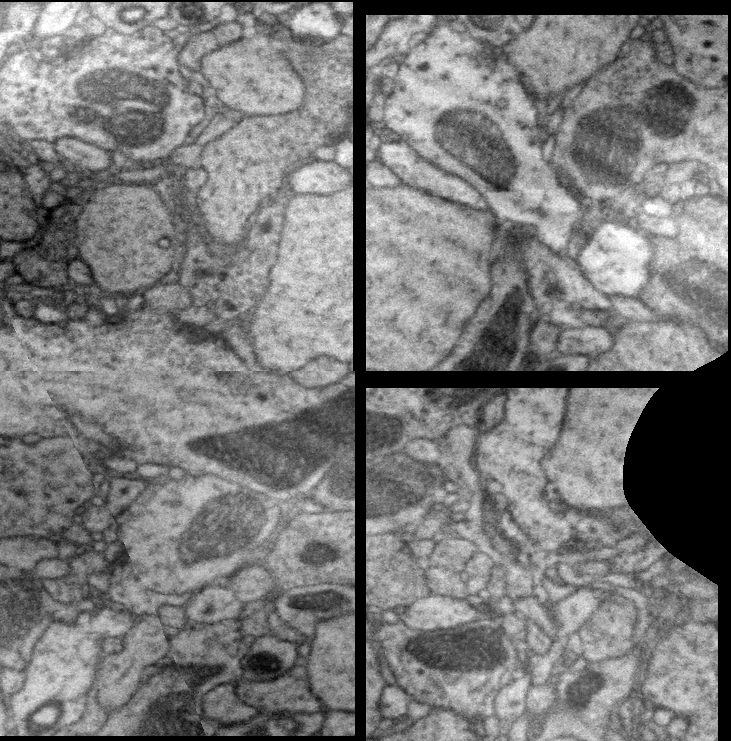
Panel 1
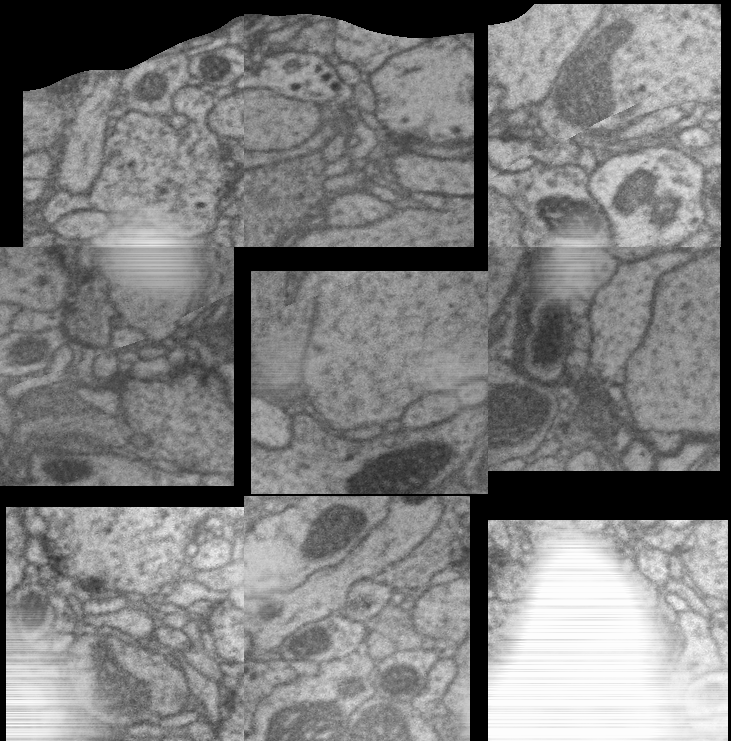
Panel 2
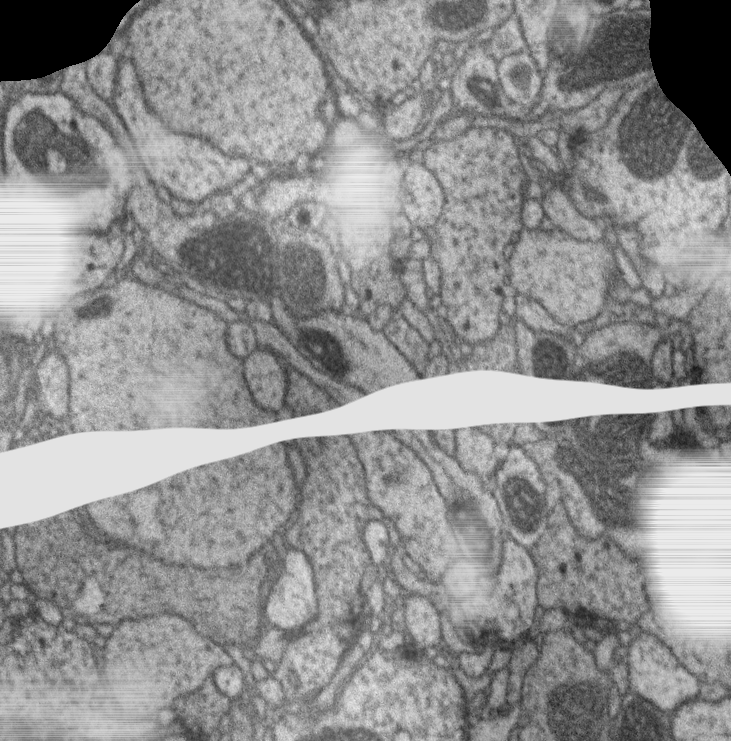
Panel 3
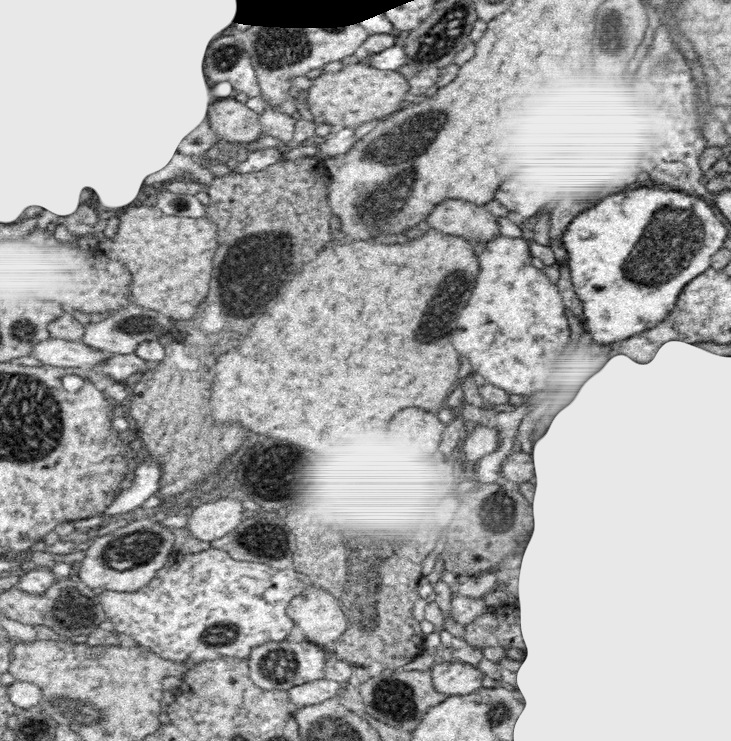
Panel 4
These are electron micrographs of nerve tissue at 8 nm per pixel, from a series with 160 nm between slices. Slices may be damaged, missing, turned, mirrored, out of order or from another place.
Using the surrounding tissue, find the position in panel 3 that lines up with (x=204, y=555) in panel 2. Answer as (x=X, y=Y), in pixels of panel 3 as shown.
(x=427, y=641)

